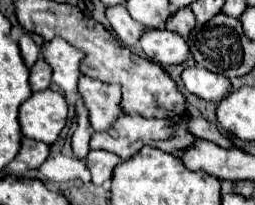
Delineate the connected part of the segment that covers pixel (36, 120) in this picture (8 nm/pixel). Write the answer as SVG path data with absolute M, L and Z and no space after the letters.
M51 89L33 93L19 107L21 133L47 145L51 145L59 137L61 129L65 127L65 119L67 119L67 103L61 93Z

